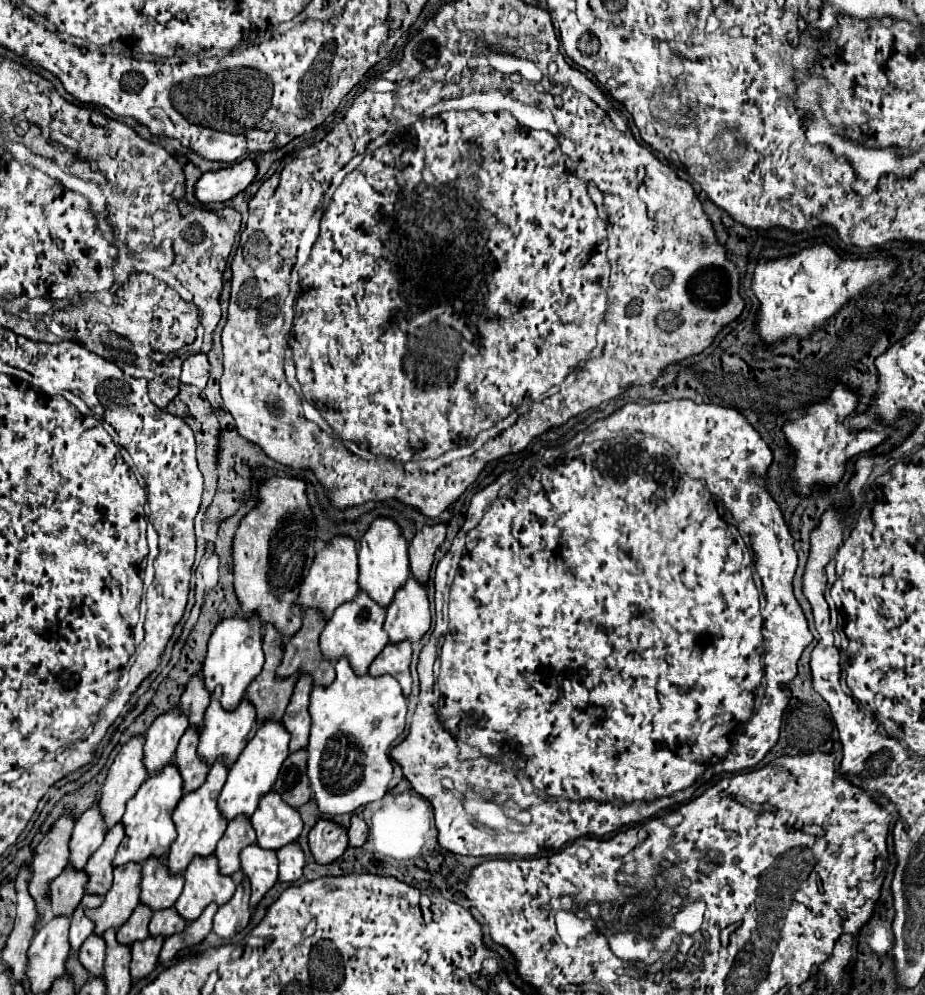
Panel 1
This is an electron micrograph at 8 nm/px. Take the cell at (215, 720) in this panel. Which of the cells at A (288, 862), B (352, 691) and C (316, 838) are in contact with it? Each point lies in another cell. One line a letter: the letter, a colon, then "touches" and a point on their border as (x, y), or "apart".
A: apart
B: apart
C: apart

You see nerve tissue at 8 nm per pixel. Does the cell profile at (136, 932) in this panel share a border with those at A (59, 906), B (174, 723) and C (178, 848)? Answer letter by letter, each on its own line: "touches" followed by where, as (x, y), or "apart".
A: apart
B: apart
C: apart

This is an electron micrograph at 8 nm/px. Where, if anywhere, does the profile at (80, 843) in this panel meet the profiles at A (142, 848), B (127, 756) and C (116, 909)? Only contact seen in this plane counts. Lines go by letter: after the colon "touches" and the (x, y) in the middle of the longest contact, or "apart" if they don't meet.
A: apart
B: touches (102, 814)
C: apart

